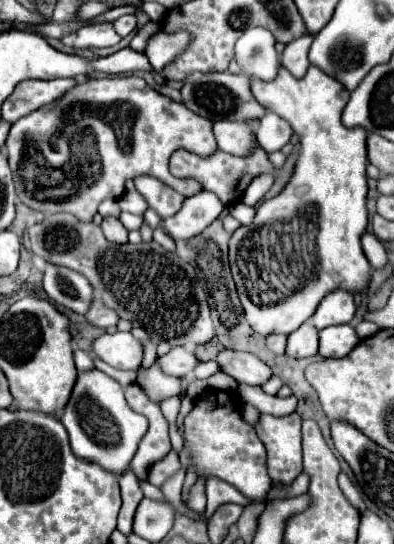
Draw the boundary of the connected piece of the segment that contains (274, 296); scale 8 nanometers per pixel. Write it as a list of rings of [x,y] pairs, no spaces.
[[[310,66],[302,80],[296,80],[286,68],[280,68],[276,80],[272,82],[252,82],[252,92],[256,100],[270,112],[290,122],[294,134],[302,136],[302,160],[296,160],[294,174],[282,192],[274,198],[262,200],[256,206],[256,216],[250,226],[240,226],[230,238],[230,270],[240,294],[246,320],[252,328],[262,334],[290,334],[300,324],[304,324],[320,300],[336,290],[344,288],[350,292],[362,292],[370,282],[370,264],[362,252],[360,236],[368,224],[368,184],[366,184],[366,138],[368,130],[356,126],[346,128],[340,120],[350,92],[320,68]]]

